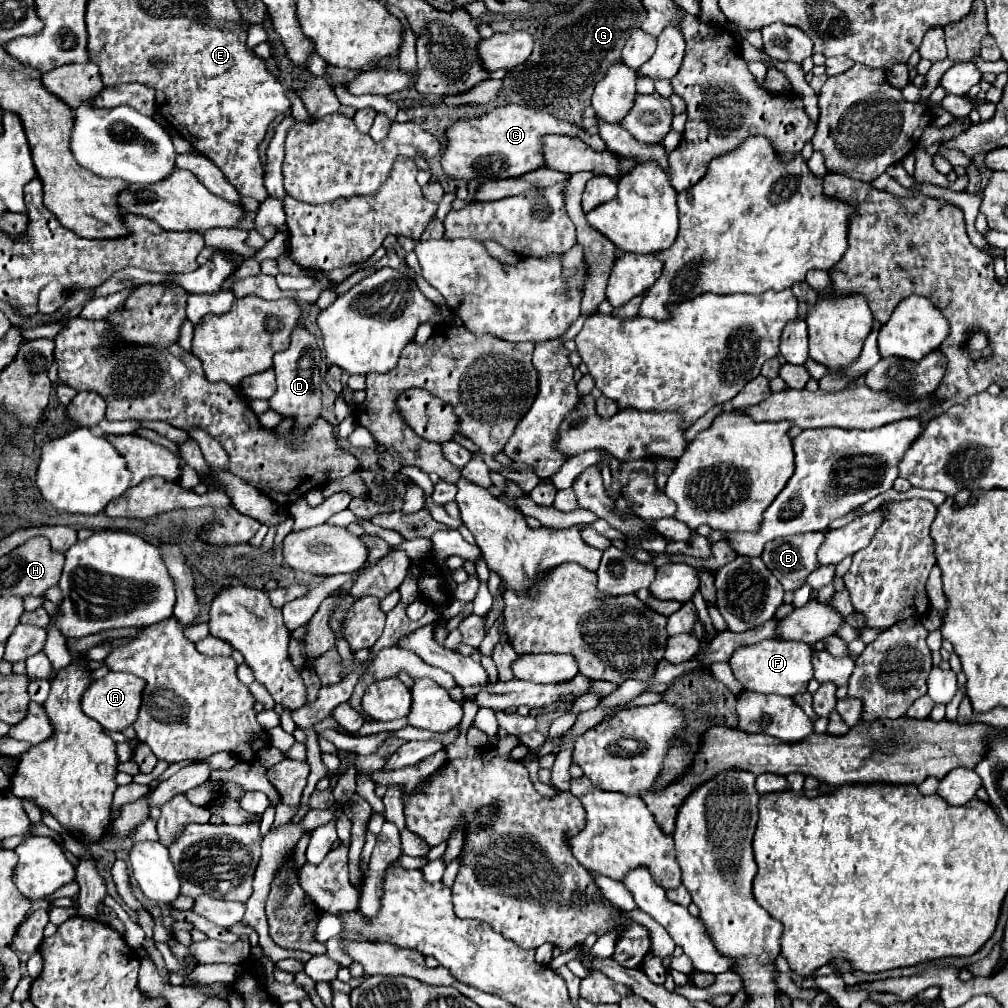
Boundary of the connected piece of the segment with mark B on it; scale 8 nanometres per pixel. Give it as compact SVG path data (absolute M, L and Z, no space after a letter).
M804 532L796 536L776 538L766 544L762 560L780 580L784 590L794 592L816 568L820 568L818 548L824 544L824 540L824 532Z

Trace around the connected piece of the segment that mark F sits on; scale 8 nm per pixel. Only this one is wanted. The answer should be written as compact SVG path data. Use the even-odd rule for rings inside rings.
M762 640L752 646L738 646L730 658L730 668L736 680L746 690L754 690L760 694L796 696L806 692L806 686L814 676L810 656L812 648L808 644L788 640Z

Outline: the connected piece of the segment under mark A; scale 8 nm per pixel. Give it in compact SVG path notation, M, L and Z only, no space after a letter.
M108 672L104 678L94 680L90 684L90 688L84 692L82 710L88 718L96 720L102 728L106 728L110 732L122 732L128 726L132 726L134 720L138 718L138 710L140 710L140 702L142 702L142 688L144 688L144 680L134 674Z

